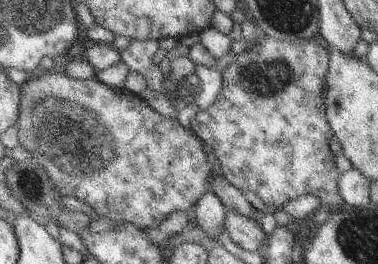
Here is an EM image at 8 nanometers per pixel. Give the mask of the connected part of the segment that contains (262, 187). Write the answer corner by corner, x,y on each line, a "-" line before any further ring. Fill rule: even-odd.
261,33
262,39
256,43
251,49
245,50
224,69
223,88
215,99
215,102
208,107
207,110
202,110
191,121
192,131
195,135
208,144
212,149
220,169
222,169
223,176
234,186
237,187
242,193
244,190
253,191
261,198
264,203
268,205
282,205
290,199
297,198
299,195
306,195
306,193
314,194
321,200
321,207
344,207
344,201
338,191
338,180
341,172
336,166
336,157
332,153
332,149
328,144
332,139
333,131
328,123
325,103
321,89
323,86
324,78
329,66
329,53
328,50
318,43
317,39
310,39
308,41
302,40
301,42
288,43

